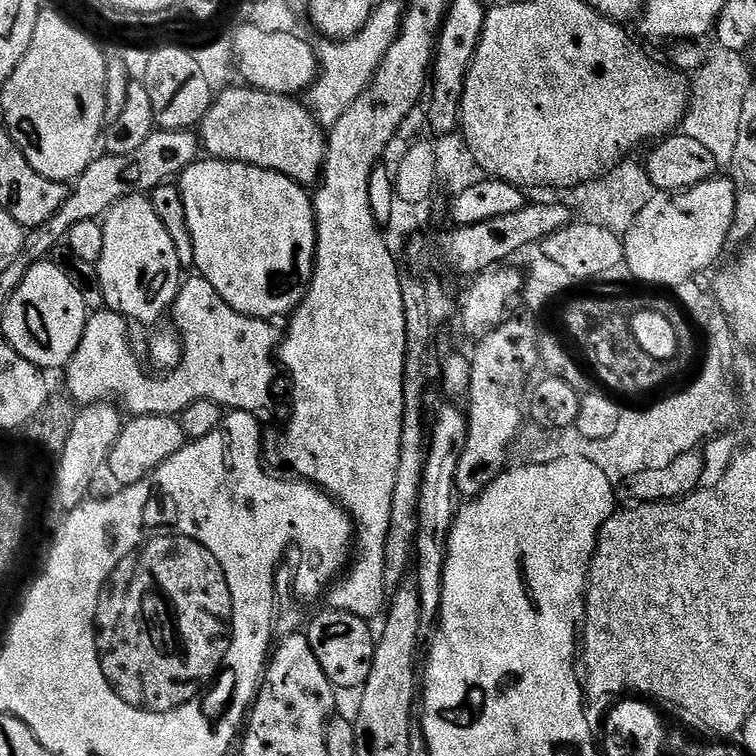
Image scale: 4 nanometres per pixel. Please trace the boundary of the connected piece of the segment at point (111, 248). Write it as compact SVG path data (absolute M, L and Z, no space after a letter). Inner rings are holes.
M144 194L122 198L102 223L102 258L95 265L105 305L129 322L165 319L180 293L182 269L174 238L166 234L151 199Z

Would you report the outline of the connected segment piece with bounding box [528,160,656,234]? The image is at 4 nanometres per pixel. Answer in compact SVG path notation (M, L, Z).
M635 160L620 161L606 175L589 183L582 183L572 188L531 188L529 199L536 204L558 205L571 208L577 217L586 224L602 226L617 234L623 234L633 224L634 218L642 212L643 207L655 196L656 189L645 165Z

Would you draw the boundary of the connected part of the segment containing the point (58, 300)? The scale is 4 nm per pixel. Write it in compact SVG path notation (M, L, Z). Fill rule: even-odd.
M41 262L30 269L26 278L22 278L18 290L14 290L7 306L2 309L2 336L8 345L22 354L22 358L37 368L60 370L70 362L74 350L78 350L78 342L82 342L89 315L90 309L86 302L82 302L78 286L66 278L64 271L55 262Z

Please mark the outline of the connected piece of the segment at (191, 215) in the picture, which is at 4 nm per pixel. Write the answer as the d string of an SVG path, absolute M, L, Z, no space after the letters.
M201 158L192 164L178 178L178 187L182 194L182 202L186 206L186 222L190 226L190 238L194 242L194 262L195 271L218 290L218 294L231 306L234 311L242 313L244 316L252 316L255 320L275 321L275 316L287 317L295 312L308 292L308 287L312 281L312 271L316 265L316 210L313 197L305 185L297 180L291 180L281 172L268 172L258 166L249 164L239 164L233 160L218 160L215 158Z

